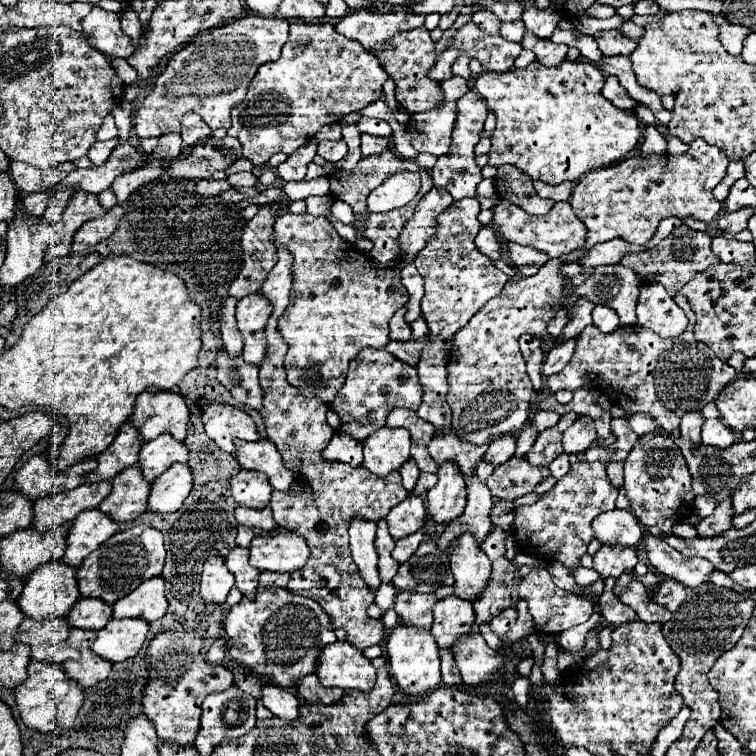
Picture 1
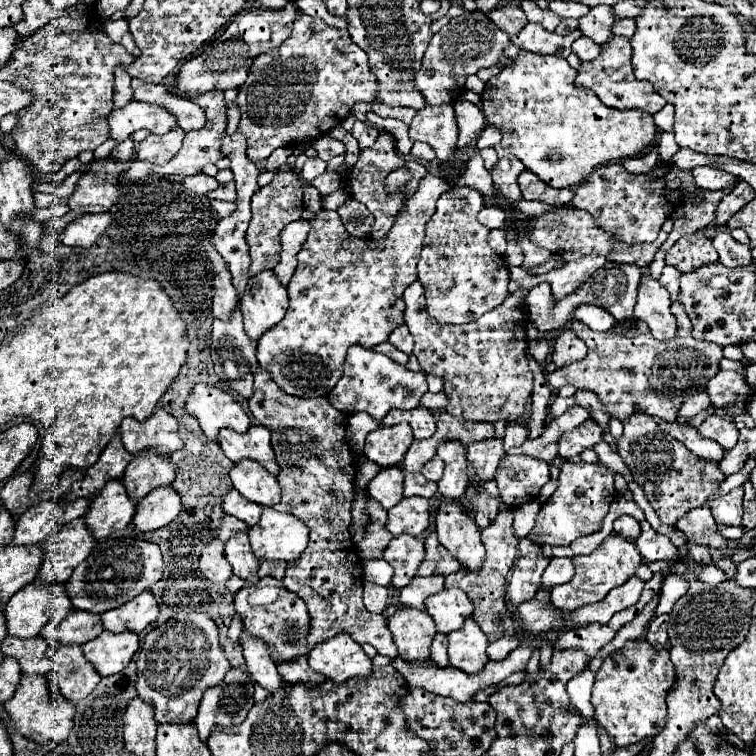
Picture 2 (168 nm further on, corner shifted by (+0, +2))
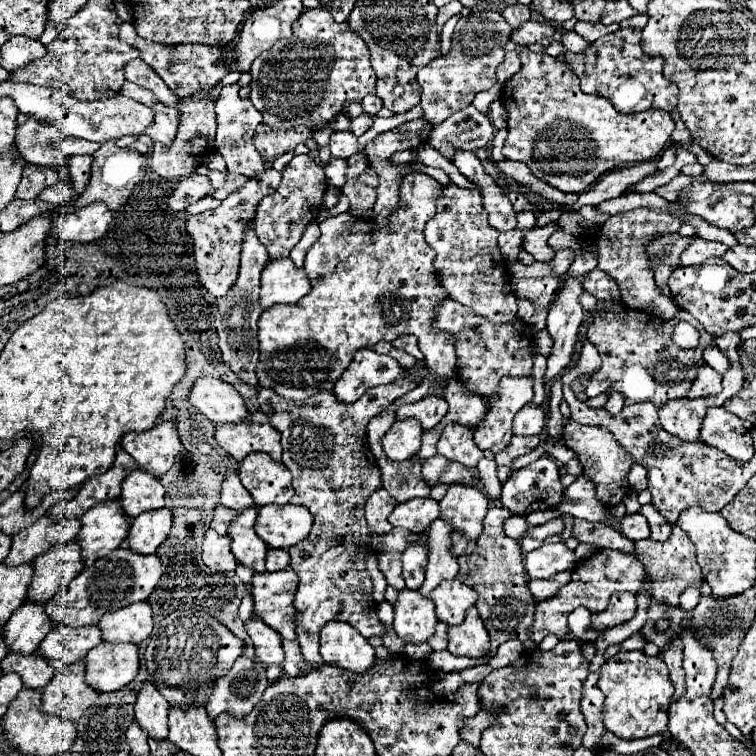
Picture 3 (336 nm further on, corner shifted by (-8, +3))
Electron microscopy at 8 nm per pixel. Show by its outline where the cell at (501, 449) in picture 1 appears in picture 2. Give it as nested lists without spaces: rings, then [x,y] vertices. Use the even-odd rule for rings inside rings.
[[[508,423],[506,435],[504,435],[504,451],[510,451],[512,447],[520,447],[528,439],[528,429],[520,423]]]

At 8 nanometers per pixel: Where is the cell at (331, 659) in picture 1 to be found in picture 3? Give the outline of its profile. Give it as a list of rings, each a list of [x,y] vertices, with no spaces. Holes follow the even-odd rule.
[[[328,622],[320,632],[320,654],[324,662],[334,662],[352,672],[364,672],[374,664],[374,648],[346,622]]]

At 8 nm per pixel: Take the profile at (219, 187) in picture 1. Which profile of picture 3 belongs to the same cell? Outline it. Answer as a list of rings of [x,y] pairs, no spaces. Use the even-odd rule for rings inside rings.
[[[192,174],[190,178],[182,178],[178,186],[168,194],[166,204],[170,210],[184,210],[188,204],[194,204],[196,200],[208,196],[212,192],[210,180],[200,174]]]

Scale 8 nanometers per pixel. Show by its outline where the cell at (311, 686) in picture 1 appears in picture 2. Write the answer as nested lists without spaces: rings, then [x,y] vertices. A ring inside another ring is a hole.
[[[298,657],[296,661],[290,661],[290,663],[278,663],[278,671],[282,675],[282,679],[290,685],[306,685],[308,689],[314,689],[316,685],[320,685],[324,681],[324,677],[316,675],[308,663],[306,663],[306,657]]]

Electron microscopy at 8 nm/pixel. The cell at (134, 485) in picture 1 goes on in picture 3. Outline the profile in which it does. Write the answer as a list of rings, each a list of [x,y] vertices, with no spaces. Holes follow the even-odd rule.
[[[120,502],[98,504],[80,516],[80,532],[74,542],[80,544],[84,566],[92,566],[98,558],[116,550],[128,534],[130,520]]]

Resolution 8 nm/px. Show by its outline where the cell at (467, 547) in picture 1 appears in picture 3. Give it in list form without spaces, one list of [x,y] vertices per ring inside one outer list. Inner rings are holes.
[[[450,484],[446,496],[440,500],[440,516],[456,530],[462,530],[468,540],[482,534],[482,520],[488,510],[488,496],[478,486]]]

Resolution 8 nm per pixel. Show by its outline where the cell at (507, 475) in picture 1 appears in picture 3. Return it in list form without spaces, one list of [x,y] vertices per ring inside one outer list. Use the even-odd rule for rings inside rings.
[[[538,458],[536,462],[532,462],[526,468],[516,470],[504,484],[502,484],[502,496],[500,502],[504,508],[508,508],[514,516],[528,516],[532,512],[544,512],[544,510],[552,510],[558,508],[558,504],[562,502],[564,496],[564,486],[560,482],[560,474],[558,474],[558,466],[552,458]]]

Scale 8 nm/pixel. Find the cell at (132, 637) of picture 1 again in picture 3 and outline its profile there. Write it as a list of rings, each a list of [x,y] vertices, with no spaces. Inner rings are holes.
[[[102,642],[86,656],[86,684],[98,692],[116,692],[128,686],[140,668],[138,646]]]

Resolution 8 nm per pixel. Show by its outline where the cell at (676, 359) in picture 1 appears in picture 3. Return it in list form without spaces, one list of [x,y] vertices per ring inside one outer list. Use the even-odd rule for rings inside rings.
[[[598,300],[592,318],[586,338],[598,348],[602,358],[602,368],[592,378],[610,380],[612,388],[622,392],[626,404],[654,402],[654,406],[664,406],[670,400],[684,398],[696,378],[694,364],[702,362],[702,350],[714,340],[698,324],[694,328],[700,330],[700,344],[684,350],[672,342],[672,328],[676,322],[660,320],[650,312],[630,310],[622,302]]]

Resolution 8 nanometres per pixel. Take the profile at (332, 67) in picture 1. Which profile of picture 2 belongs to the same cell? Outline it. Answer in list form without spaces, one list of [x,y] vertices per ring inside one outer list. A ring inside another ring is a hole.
[[[298,15],[294,21],[292,35],[276,51],[258,55],[258,59],[254,59],[250,67],[246,83],[238,89],[236,103],[242,113],[238,133],[248,139],[248,159],[256,165],[262,165],[268,155],[278,147],[300,145],[326,135],[352,113],[352,107],[356,103],[372,103],[376,99],[376,91],[378,81],[376,75],[372,75],[370,71],[368,55],[350,39],[346,29],[330,27],[322,23],[322,19]]]

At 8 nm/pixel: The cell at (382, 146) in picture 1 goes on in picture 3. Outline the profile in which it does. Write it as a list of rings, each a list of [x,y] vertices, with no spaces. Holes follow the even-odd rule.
[[[360,114],[358,118],[352,118],[352,122],[350,122],[350,132],[352,132],[354,136],[362,136],[362,134],[372,126],[372,122],[374,122],[374,118],[372,118],[370,114]]]

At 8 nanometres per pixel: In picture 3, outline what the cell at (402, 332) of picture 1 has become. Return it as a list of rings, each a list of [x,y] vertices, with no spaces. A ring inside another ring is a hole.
[[[400,336],[400,338],[396,338],[392,344],[394,344],[394,348],[400,348],[400,350],[412,354],[416,360],[424,360],[424,354],[420,352],[418,340],[416,340],[414,336]]]

